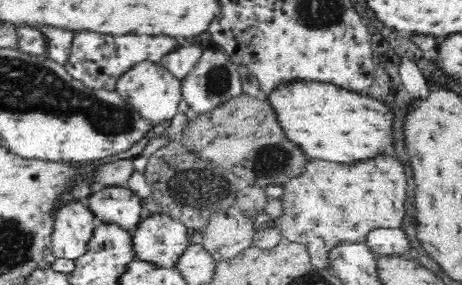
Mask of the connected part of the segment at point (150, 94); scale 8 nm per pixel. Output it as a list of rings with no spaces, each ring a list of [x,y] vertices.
[[[136,63],[120,75],[115,81],[115,90],[127,100],[133,108],[139,110],[143,118],[147,118],[157,125],[165,121],[171,121],[178,111],[179,101],[182,98],[182,82],[177,79],[166,67],[159,63]]]

